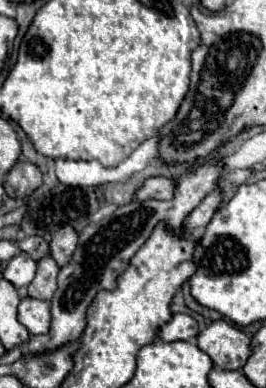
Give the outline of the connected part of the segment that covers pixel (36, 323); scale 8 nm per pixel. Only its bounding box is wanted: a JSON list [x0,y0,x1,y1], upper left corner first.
[18,298,50,336]

